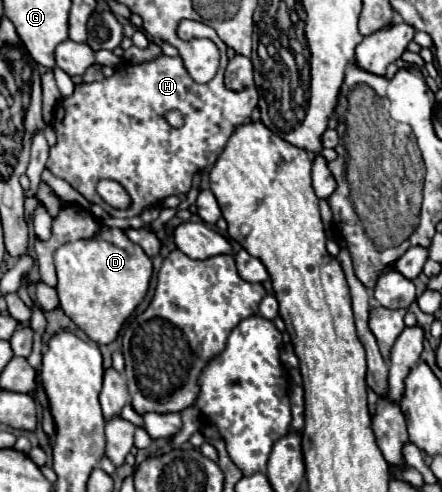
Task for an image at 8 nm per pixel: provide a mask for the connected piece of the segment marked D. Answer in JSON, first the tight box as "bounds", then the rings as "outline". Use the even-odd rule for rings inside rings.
{"bounds":[55,226,153,343],"outline":[[[103,226],[97,237],[79,239],[67,243],[55,251],[55,267],[57,267],[57,293],[61,301],[63,313],[83,329],[95,343],[113,343],[127,321],[127,317],[137,309],[137,305],[145,299],[151,277],[153,277],[153,263],[141,251],[139,245],[131,243],[125,233],[119,228]]]}

